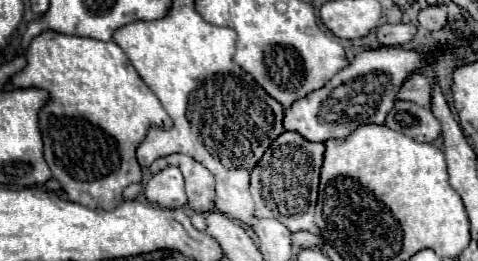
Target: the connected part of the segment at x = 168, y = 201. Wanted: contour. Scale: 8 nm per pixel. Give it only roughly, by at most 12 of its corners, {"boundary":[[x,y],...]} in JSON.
{"boundary":[[168,167],[146,183],[150,203],[166,209],[186,205],[184,179]]}

